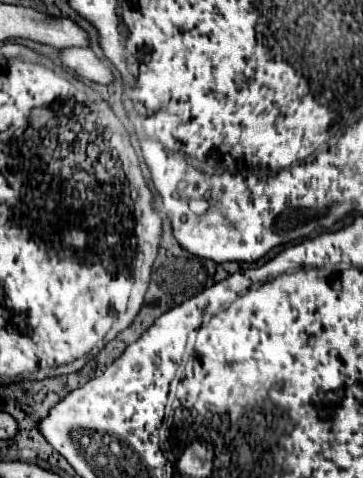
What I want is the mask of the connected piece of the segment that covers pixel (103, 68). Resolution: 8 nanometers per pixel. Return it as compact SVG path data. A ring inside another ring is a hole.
M62 49L62 63L78 77L84 77L88 81L102 85L114 83L112 67L106 61L98 59L90 49Z

